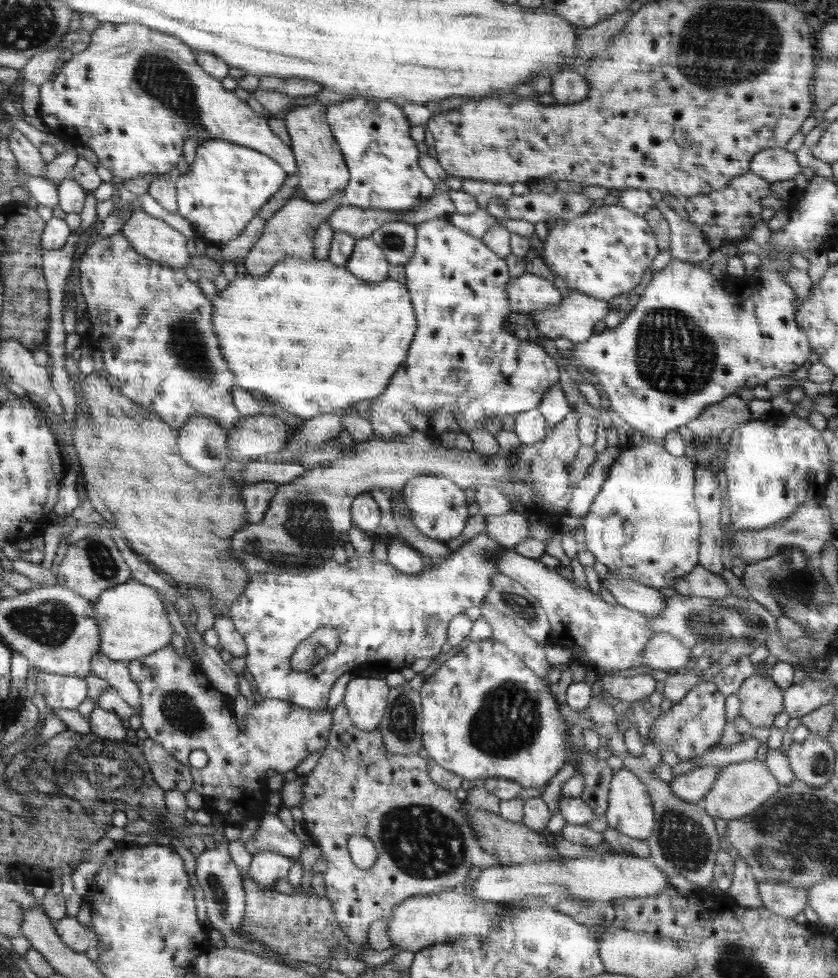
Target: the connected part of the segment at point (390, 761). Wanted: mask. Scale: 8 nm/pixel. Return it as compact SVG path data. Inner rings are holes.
M342 702L332 712L332 726L321 757L314 769L303 777L302 783L301 824L308 833L309 842L320 847L320 859L326 860L325 898L337 908L342 931L358 946L368 943L372 922L392 921L402 902L420 895L455 890L468 878L474 866L483 869L502 865L496 854L481 846L476 830L466 824L456 796L432 782L427 761L418 753L401 755L387 751L382 731L358 730ZM354 835L365 836L376 847L377 859L368 870L358 868L348 852L347 842Z

